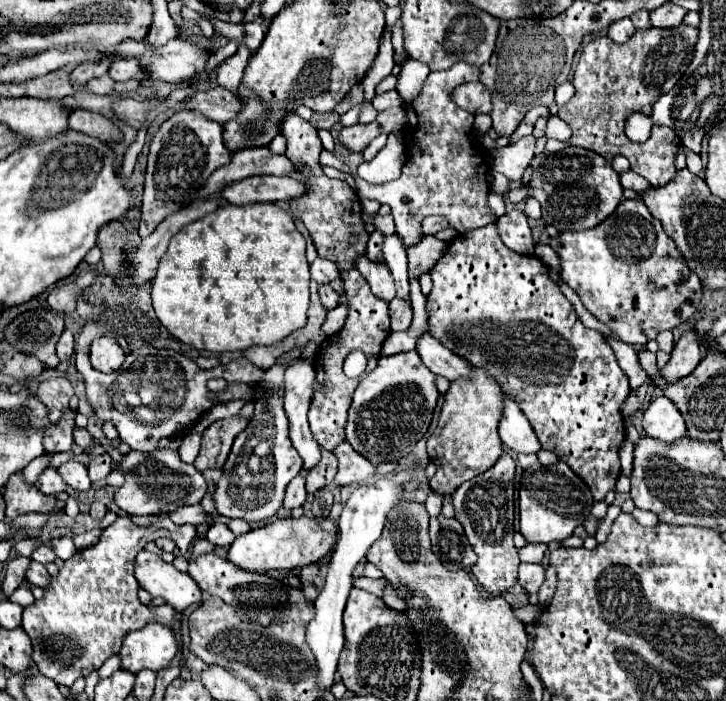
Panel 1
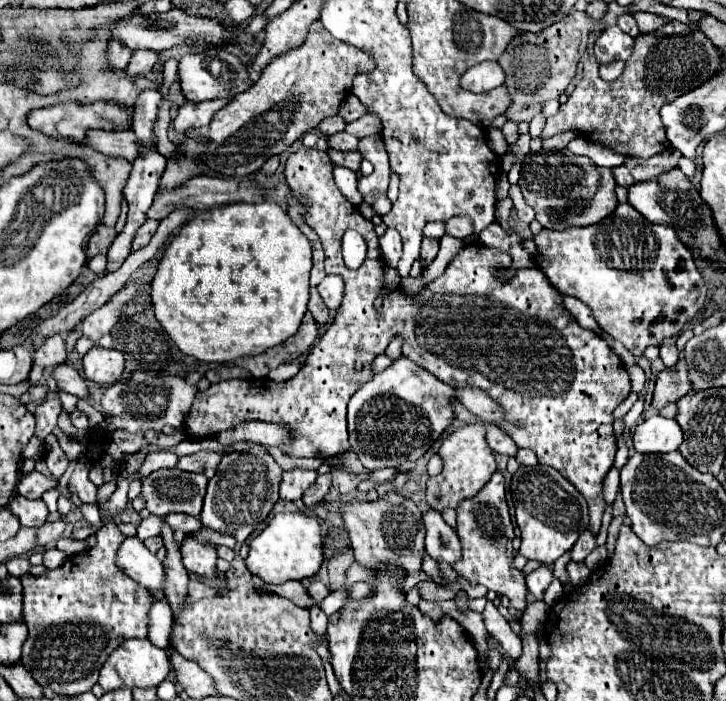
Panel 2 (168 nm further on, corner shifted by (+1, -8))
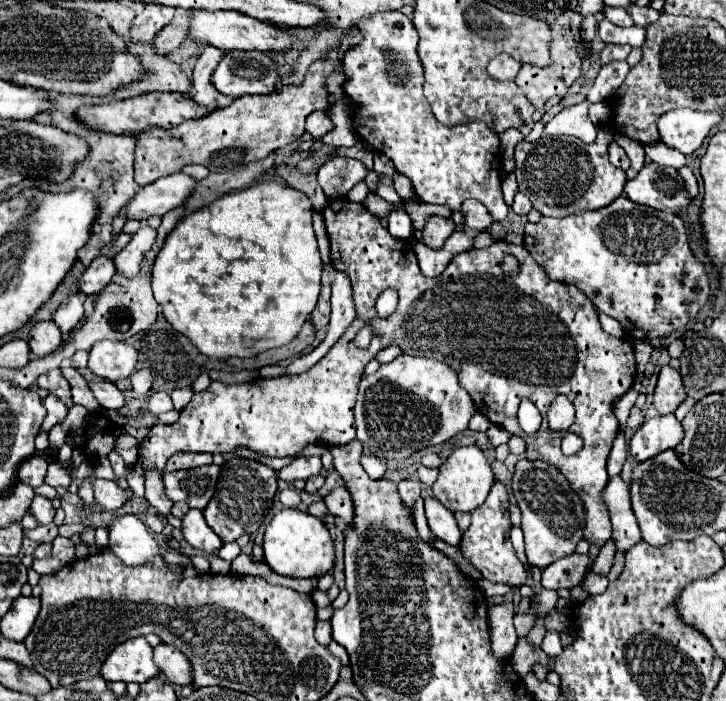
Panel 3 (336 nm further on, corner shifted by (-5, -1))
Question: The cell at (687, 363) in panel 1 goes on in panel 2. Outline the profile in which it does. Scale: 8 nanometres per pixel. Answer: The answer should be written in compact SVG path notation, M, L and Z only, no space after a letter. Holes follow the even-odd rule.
M682 359L674 367L664 369L656 377L656 389L654 389L652 407L656 411L660 411L664 405L676 403L678 399L682 399L682 395L688 395L690 389L692 387L690 387L690 379L688 379L688 369L686 369L686 363Z

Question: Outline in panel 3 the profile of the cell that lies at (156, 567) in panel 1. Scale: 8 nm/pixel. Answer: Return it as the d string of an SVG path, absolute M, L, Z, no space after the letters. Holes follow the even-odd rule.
M132 514L116 518L110 524L108 532L110 532L110 550L126 566L142 566L162 556L160 544L152 538L148 526Z

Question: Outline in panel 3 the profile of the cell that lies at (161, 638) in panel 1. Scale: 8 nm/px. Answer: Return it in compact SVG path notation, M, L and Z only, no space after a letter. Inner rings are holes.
M132 638L116 646L108 656L102 668L102 678L108 682L136 682L144 684L150 678L160 674L160 668L154 664L154 648L146 638Z

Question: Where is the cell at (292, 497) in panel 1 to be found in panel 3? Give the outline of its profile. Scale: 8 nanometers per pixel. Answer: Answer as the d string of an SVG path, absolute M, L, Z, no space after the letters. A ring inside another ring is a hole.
M300 456L292 460L288 466L284 466L278 476L286 484L294 484L294 480L308 480L310 476L316 476L322 472L320 456Z

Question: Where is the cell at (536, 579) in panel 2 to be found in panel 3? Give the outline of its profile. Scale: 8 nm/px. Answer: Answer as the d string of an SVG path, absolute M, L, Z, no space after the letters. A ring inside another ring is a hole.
M574 552L570 556L564 556L542 570L542 586L550 590L578 586L584 578L584 572L588 570L588 564L590 564L590 554Z

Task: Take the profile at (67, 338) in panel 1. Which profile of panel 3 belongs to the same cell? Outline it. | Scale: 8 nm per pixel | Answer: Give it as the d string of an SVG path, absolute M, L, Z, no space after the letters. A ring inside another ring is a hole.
M36 322L34 328L30 330L28 336L28 344L32 350L34 358L44 358L48 354L52 354L56 348L62 346L62 332L56 326L56 322Z

